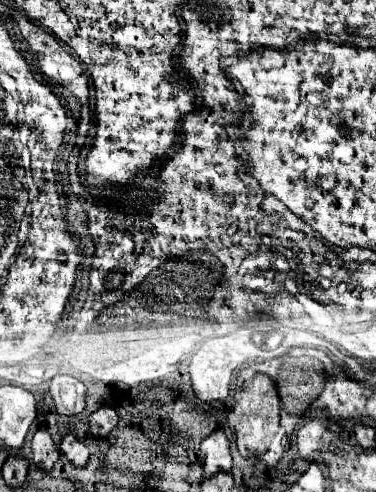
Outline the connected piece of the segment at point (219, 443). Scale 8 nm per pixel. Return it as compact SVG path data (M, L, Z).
M221 430L213 432L201 442L201 460L203 460L203 470L207 476L225 470L231 470L231 452L229 452L229 442Z

